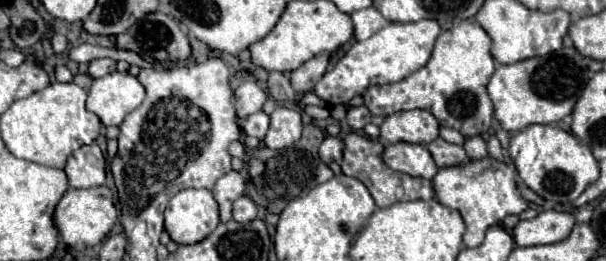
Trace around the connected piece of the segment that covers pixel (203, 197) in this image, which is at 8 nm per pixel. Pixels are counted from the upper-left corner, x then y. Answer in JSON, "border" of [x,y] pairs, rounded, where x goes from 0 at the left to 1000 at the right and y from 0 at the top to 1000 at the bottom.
{"border":[[[304,724],[290,739],[274,808],[274,885],[294,939],[340,916],[363,854],[360,778],[347,724]]]}

